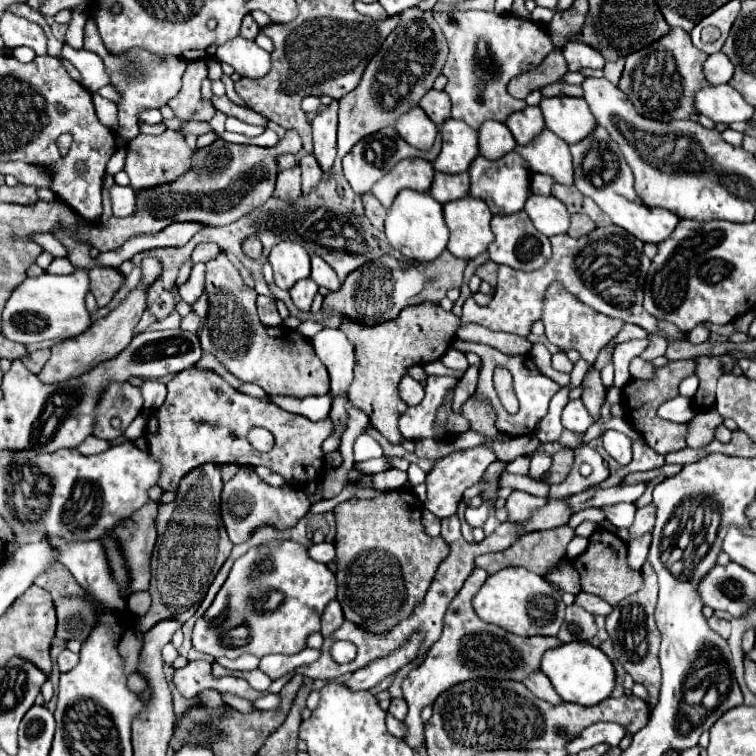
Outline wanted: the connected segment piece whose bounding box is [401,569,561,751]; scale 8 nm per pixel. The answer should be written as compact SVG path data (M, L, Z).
M475 569L469 575L463 589L449 603L449 609L445 613L443 633L441 633L439 641L429 649L423 663L417 665L415 669L411 669L409 675L401 683L403 697L409 705L409 713L405 719L409 733L407 733L405 741L415 751L419 749L419 745L423 741L421 709L425 705L431 705L445 689L453 687L455 683L461 683L467 679L479 679L479 677L523 681L531 671L539 669L541 657L547 649L561 645L561 641L557 637L519 637L519 635L513 635L513 633L499 629L497 625L489 625L489 623L481 621L471 607L471 599L481 589L481 585L485 583L487 577L489 577L487 571L483 571L483 569Z

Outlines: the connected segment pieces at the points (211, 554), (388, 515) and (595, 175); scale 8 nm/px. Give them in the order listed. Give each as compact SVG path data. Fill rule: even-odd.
M205 463L181 479L175 491L175 501L159 505L157 543L151 557L149 587L153 603L147 615L135 621L137 631L145 633L163 619L177 619L185 623L195 615L197 607L207 595L209 585L233 549L219 511L221 489L221 467L215 463Z
M387 491L373 501L349 499L335 507L337 535L335 535L335 565L337 565L337 601L345 619L371 631L385 633L393 629L401 619L413 613L413 607L423 601L423 595L435 579L439 563L447 559L449 547L441 537L427 537L421 525L423 505L411 491Z
M597 125L587 139L569 147L573 157L573 171L575 171L575 187L585 195L591 197L617 227L623 227L643 243L661 243L665 241L679 223L679 217L673 211L661 207L645 207L645 203L637 197L633 189L633 171L623 159L619 145L607 135L607 129Z

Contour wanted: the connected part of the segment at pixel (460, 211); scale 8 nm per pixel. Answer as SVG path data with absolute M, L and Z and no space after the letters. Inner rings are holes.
M471 195L443 205L445 223L451 231L447 249L455 257L473 259L487 251L487 245L493 241L493 231L489 227L491 211L483 199Z

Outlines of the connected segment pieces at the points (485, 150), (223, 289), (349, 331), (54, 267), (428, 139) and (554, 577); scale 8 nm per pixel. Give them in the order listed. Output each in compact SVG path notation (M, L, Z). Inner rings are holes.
M487 121L477 131L479 139L479 153L487 159L499 159L515 149L515 139L505 123Z
M221 253L207 263L205 293L209 299L207 317L199 331L203 351L219 359L219 363L243 383L255 383L267 393L295 395L299 399L309 395L325 395L329 391L329 373L315 355L309 339L285 325L267 327L257 317L255 289L247 287L239 269Z
M435 303L407 307L399 313L399 319L381 325L359 325L359 321L341 317L341 331L355 345L355 379L351 383L349 401L369 415L371 425L387 441L403 443L397 421L407 405L397 393L399 381L407 375L409 367L423 365L423 359L441 359L451 347L457 329L459 317L443 311Z
M67 257L65 259L53 259L53 263L47 269L47 273L53 273L53 275L69 275L71 271L75 271L75 267L71 265L71 261Z
M413 107L411 111L403 113L395 129L411 147L417 147L421 151L429 151L437 137L437 125L427 119L421 107Z
M553 567L551 571L547 571L547 575L543 575L549 583L557 585L559 591L567 591L571 595L581 593L579 587L579 573L571 571L571 567Z

